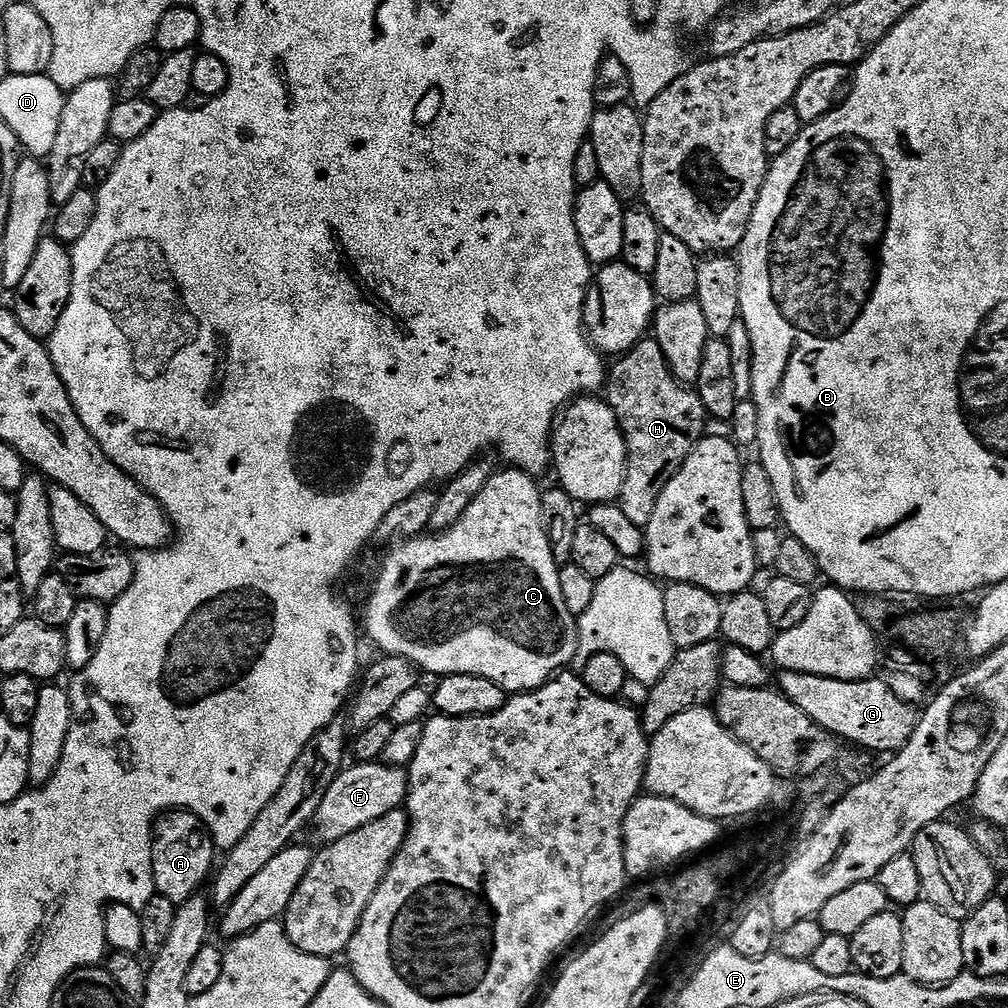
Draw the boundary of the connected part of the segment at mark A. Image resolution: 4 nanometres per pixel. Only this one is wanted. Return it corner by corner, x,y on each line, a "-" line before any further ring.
169,810
163,813
152,825
152,873
154,874
156,895
170,898
170,902
174,902
178,906
185,904
191,896
197,895
201,891
200,887
204,883
204,887
209,883
214,872
214,865
217,863
216,855
218,855
218,849
212,841
211,834
208,833
207,826
193,812

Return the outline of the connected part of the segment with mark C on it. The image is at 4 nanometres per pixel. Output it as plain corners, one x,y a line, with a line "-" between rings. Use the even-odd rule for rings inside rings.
509,467
508,472
497,471
486,482
486,486
482,490
482,494
478,494
478,498
474,498
474,502
470,502
470,506
466,510
466,514
462,514
462,518
454,525
446,529
446,531
439,534
421,534
414,540
405,540
397,543
395,546
389,547
388,552
384,556
384,561
380,564
380,573
376,576
376,581
372,584
372,593
368,596
368,601
364,604
364,620
362,616
362,628
368,631
368,636
377,644
381,649
381,653
389,656
401,656
410,661
411,664
415,664
417,669
421,673
427,674
427,672
433,672
436,678
443,678
446,676
453,676
454,674
474,674
475,676
481,676
482,678
490,678
490,682
494,682
498,686
502,686
505,693
508,694
523,694
525,692
533,692
535,688
541,688
547,680
553,679
561,670
567,669
571,665
574,654
576,653
576,642
578,639
578,620
570,614
570,610
566,610
566,601
562,599
562,582
560,581
560,568
554,562
554,554
552,553
552,547
548,541
548,532
544,529
544,517
540,514
540,498
542,495
542,488
539,488
537,481
533,477
529,476
526,472
521,472
520,469

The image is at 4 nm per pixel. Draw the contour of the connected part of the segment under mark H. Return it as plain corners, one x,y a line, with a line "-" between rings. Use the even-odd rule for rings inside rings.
655,338
638,341
629,352
623,353
617,360
620,361
613,368
611,365
606,376
606,399
618,418
628,451
626,480
622,482
622,494
618,503
622,514
626,514
626,518
630,518
630,522
645,529
654,515
654,506
658,506
658,498
662,494
662,490
666,490
666,482
670,482
670,478
674,478
674,474
678,474
678,470
682,466
682,462
686,462
690,450
698,441
704,439
706,435
704,420
707,421
709,415
695,390
673,378
670,366
662,354
662,346
658,346

